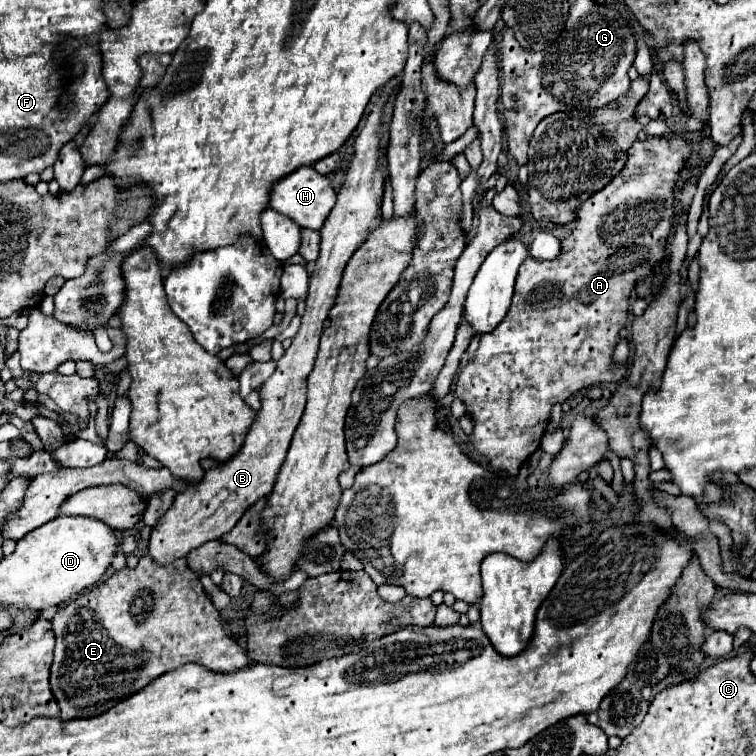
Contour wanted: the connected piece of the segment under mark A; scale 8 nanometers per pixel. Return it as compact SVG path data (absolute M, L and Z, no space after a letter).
M680 137L636 139L628 149L628 161L622 173L580 207L578 225L564 239L562 253L552 261L526 257L520 265L510 313L506 313L494 333L480 337L476 357L462 367L452 389L452 395L466 405L466 415L474 421L470 443L490 459L492 467L516 477L520 465L540 447L554 403L564 403L584 387L620 381L626 375L626 365L612 365L610 357L620 339L618 331L626 325L630 291L640 277L652 271L652 265L666 257L666 237L670 235L676 213L672 189L690 153L688 143Z

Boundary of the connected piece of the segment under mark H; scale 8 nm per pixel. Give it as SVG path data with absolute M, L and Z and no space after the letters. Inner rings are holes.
M310 165L298 167L290 175L278 179L278 185L272 185L270 189L270 207L290 219L294 219L300 227L320 229L324 219L328 217L330 209L336 203L336 189L332 187L330 179L326 175L320 175Z

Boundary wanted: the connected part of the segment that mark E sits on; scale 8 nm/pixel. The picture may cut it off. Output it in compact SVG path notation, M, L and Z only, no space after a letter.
M142 557L136 569L124 567L114 571L106 581L86 589L66 607L60 607L52 619L52 631L56 635L56 649L50 685L60 705L62 721L98 715L102 703L132 695L166 671L186 663L200 663L206 669L220 673L230 673L250 663L246 649L230 633L228 623L222 621L220 611L204 593L200 577L188 569L186 559L162 567L150 557Z

